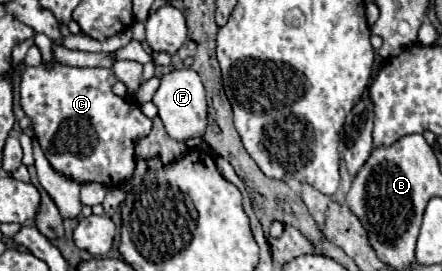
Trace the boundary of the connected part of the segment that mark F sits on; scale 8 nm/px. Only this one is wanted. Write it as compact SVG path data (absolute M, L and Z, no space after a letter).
M191 68L171 70L161 78L161 86L153 96L153 104L159 108L159 118L171 138L183 142L191 138L205 138L207 128L207 94L199 74Z

